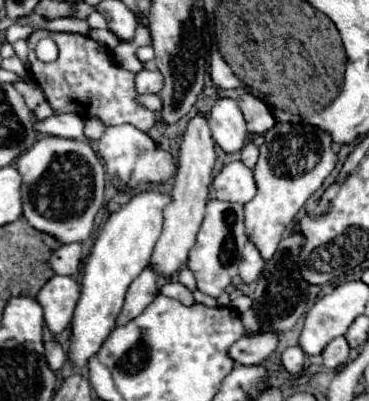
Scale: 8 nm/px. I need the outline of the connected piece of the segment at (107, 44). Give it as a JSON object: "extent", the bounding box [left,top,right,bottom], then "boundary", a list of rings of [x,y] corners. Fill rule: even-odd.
{"extent":[89,29,122,50],"boundary":[[[92,29],[89,32],[89,36],[108,50],[112,50],[122,43],[122,41],[111,31],[108,31],[108,29]]]}

